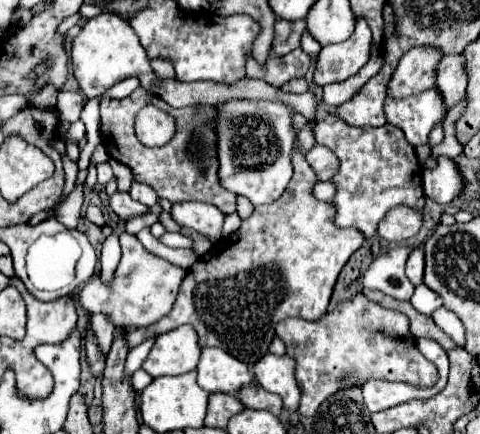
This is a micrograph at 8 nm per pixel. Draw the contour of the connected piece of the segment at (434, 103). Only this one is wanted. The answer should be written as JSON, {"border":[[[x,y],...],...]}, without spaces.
{"border":[[[428,89],[406,99],[386,97],[388,123],[400,127],[406,139],[418,147],[428,143],[428,133],[444,115],[444,103],[436,89]]]}

